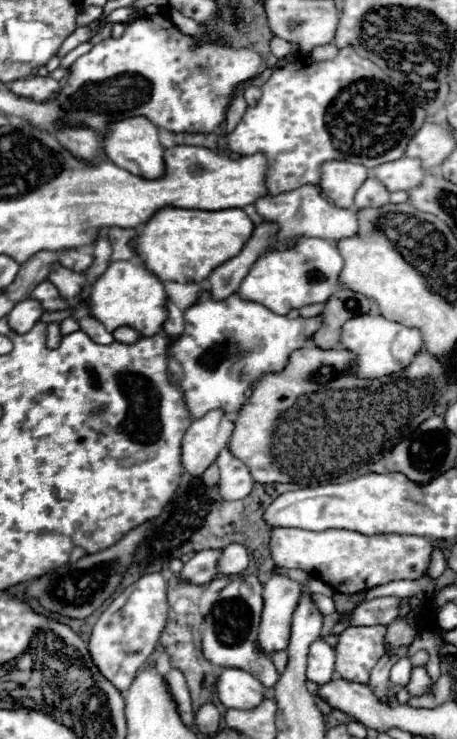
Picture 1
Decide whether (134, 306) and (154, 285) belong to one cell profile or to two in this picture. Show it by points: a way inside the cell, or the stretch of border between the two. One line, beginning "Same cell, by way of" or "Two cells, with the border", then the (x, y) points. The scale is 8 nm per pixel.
Same cell, by way of (147, 306)

